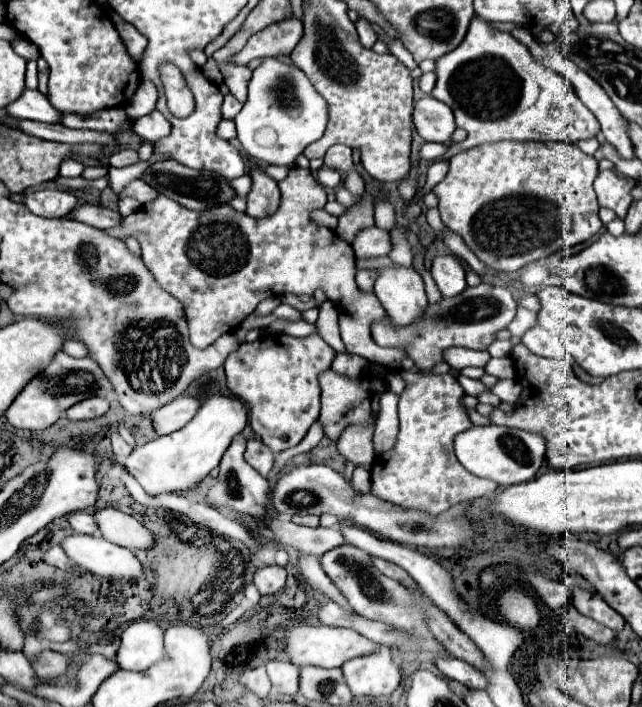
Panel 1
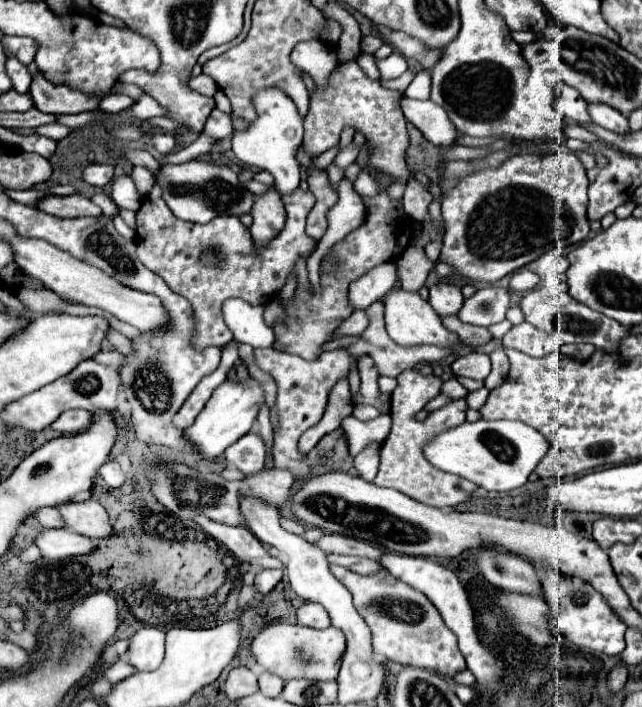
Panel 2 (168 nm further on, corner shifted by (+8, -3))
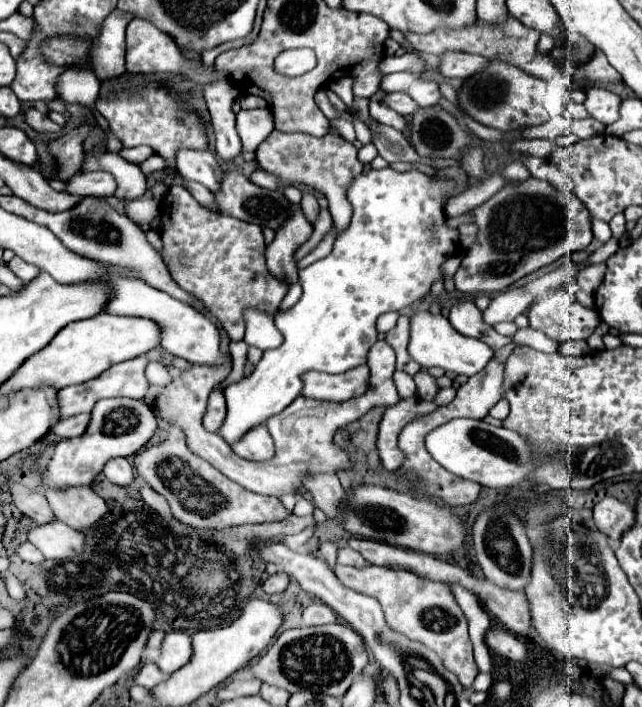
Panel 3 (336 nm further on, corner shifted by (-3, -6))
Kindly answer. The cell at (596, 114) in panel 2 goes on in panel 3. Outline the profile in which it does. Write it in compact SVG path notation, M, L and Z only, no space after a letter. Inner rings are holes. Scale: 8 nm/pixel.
M591 87L585 93L587 93L587 99L583 105L593 119L597 119L603 125L609 125L619 119L619 107L621 107L619 95L603 87Z

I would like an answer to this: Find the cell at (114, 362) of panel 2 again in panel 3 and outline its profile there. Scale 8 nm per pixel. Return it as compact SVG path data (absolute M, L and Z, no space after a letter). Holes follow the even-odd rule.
M161 361L147 363L147 367L145 367L145 375L147 375L147 379L149 379L151 385L159 385L159 387L163 387L163 385L171 383L171 377L169 377L169 373L167 373L167 369L165 369L165 365L163 365Z

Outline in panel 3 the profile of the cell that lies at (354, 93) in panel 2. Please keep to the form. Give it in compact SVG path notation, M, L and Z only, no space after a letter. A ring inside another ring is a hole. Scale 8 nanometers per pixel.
M371 99L371 101L369 101L369 113L371 113L371 117L373 117L377 123L395 127L397 131L405 131L405 129L407 129L405 117L399 115L397 111L393 111L385 101L375 101L375 99Z

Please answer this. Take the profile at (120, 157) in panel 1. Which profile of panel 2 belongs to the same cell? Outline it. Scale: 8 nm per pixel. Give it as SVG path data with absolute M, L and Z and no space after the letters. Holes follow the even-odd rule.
M88 164L82 174L84 182L92 186L106 186L114 178L114 166L112 164Z

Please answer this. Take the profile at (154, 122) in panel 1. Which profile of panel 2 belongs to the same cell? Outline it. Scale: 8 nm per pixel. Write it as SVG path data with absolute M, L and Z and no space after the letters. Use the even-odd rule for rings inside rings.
M166 130L154 132L152 142L154 142L154 148L156 148L160 154L168 154L168 152L172 152L172 150L178 146L176 136L170 134L170 132L166 132Z

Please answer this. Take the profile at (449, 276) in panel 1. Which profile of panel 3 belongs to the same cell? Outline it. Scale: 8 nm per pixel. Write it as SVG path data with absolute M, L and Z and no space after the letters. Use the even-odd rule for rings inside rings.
M471 299L459 301L451 307L449 311L449 323L463 335L467 337L475 337L481 339L483 343L487 343L493 351L503 349L505 345L513 343L511 337L503 337L499 335L493 327L485 325L481 319L481 311L477 309L477 305Z

